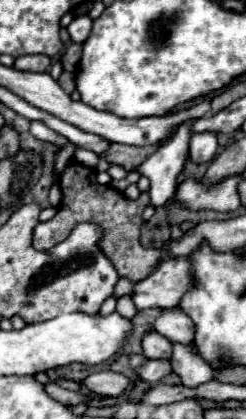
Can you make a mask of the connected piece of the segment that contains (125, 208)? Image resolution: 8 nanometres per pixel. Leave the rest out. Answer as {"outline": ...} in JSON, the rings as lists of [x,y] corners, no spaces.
{"outline":[[[77,162],[67,164],[65,172],[61,174],[61,190],[63,190],[65,200],[63,200],[57,216],[51,218],[49,222],[39,222],[37,228],[33,230],[33,248],[35,250],[45,252],[45,250],[53,248],[55,244],[63,242],[69,236],[69,232],[75,228],[75,224],[85,222],[85,220],[93,220],[93,222],[101,224],[105,230],[103,240],[101,240],[101,250],[109,256],[109,260],[117,268],[119,276],[127,276],[129,280],[139,282],[139,280],[147,278],[157,268],[157,264],[161,260],[161,252],[159,250],[145,250],[139,242],[139,228],[143,224],[141,214],[143,214],[145,206],[149,204],[147,194],[141,194],[137,200],[129,200],[119,190],[115,190],[111,186],[97,184],[95,170],[85,168]]]}

